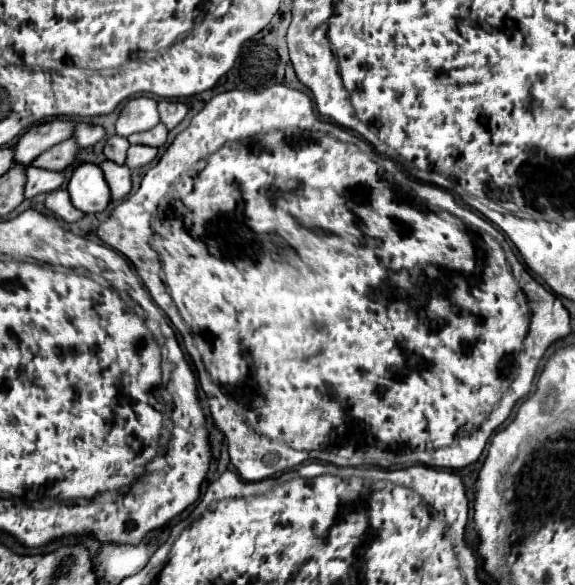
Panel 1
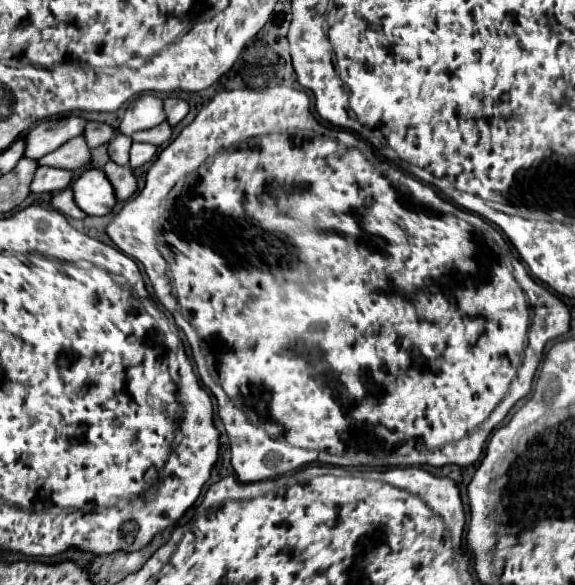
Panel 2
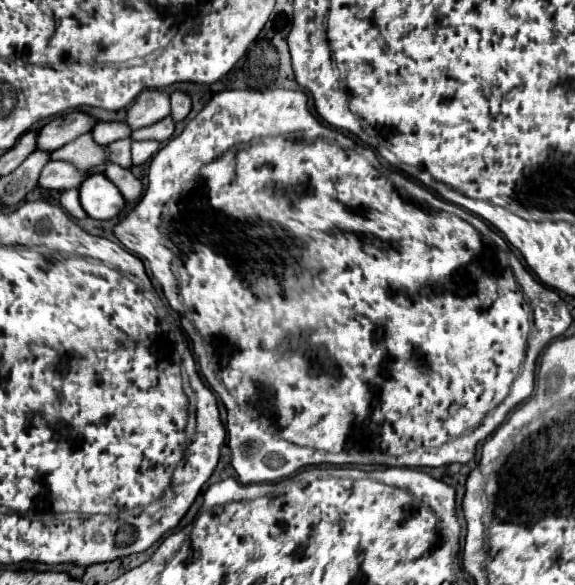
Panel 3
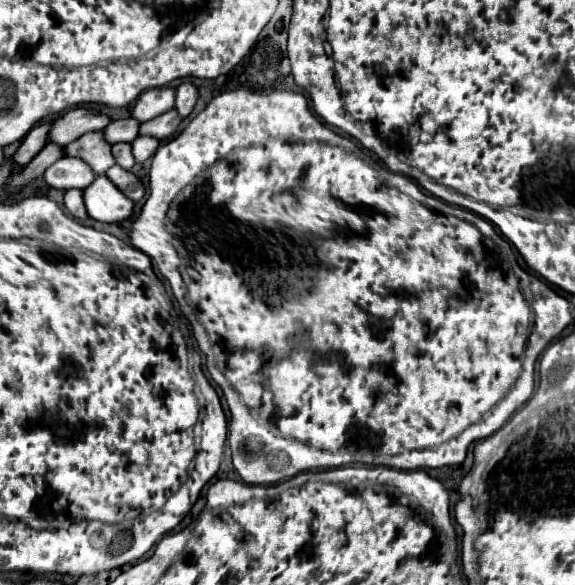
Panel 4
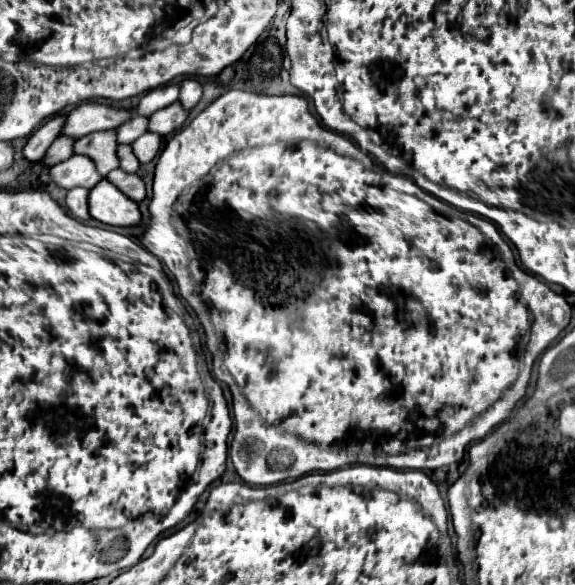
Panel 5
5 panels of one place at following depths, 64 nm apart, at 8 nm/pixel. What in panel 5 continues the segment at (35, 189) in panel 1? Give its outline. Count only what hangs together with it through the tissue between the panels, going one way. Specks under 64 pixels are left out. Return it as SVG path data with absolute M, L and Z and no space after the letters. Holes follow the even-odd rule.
M74 154L68 160L52 166L50 176L58 186L62 186L66 190L76 188L76 186L92 188L92 186L96 186L96 182L100 182L100 178L104 178L96 170L96 164L92 162L92 158L88 158L84 154Z

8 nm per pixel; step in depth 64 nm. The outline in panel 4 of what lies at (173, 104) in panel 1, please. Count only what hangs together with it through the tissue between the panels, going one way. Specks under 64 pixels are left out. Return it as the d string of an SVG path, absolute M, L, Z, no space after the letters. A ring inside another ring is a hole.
M182 82L176 88L176 110L182 118L186 118L194 110L196 100L198 100L198 88L192 82Z

